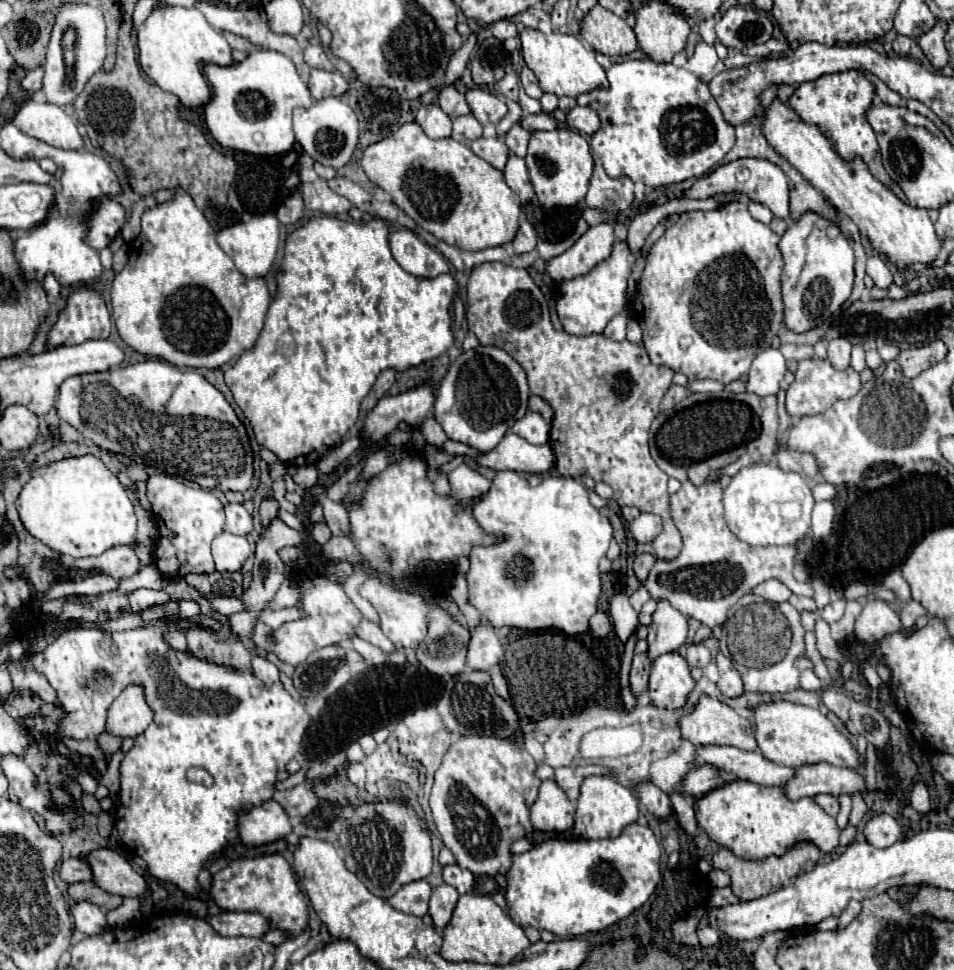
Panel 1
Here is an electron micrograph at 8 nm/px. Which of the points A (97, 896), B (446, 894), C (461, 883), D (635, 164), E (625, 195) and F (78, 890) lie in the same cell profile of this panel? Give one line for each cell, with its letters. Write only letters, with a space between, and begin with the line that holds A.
A F
B
C
D
E

